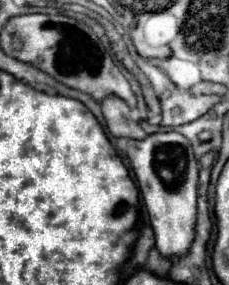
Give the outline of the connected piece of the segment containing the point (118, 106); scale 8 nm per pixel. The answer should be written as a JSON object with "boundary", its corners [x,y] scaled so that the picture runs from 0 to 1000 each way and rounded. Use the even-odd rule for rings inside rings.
{"boundary":[[[472,337],[445,351],[445,393],[472,428],[472,456],[507,484],[585,484],[585,491],[629,491],[646,470],[611,449],[611,435],[568,421],[568,379],[550,372],[541,351],[507,337]]]}

